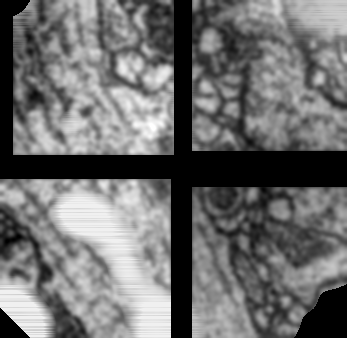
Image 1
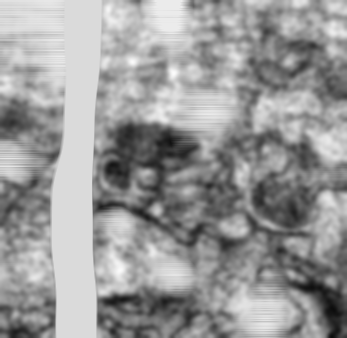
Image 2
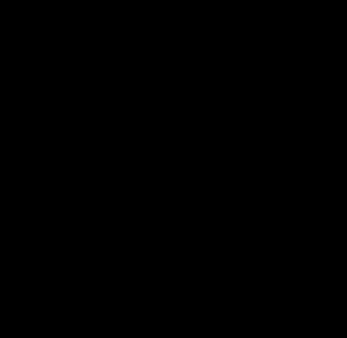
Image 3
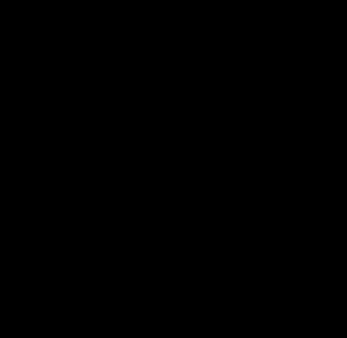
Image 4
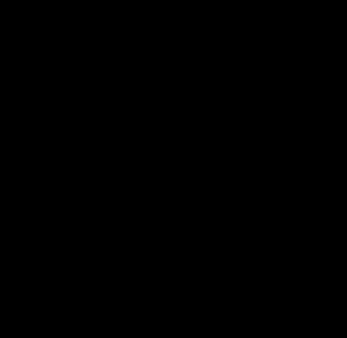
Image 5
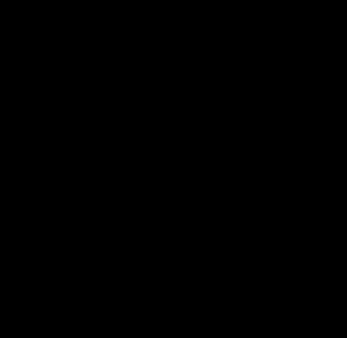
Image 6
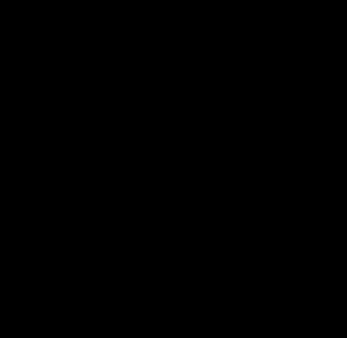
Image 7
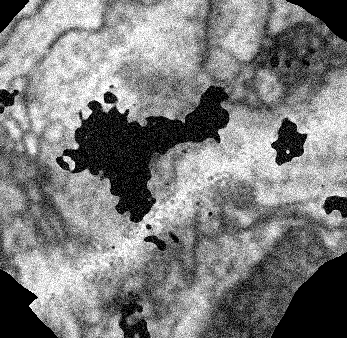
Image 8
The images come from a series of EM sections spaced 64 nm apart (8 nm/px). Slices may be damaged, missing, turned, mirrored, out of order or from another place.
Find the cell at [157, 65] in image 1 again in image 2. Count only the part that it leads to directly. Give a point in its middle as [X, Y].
[243, 163]

